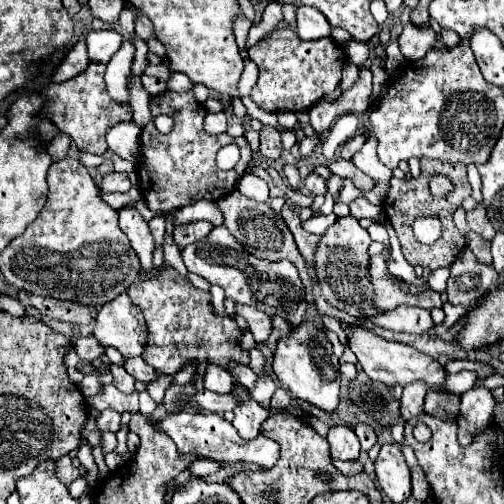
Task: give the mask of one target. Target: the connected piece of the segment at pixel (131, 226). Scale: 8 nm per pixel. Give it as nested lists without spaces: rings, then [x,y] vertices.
[[[124,206],[118,210],[118,224],[122,232],[128,236],[132,248],[138,252],[142,270],[148,270],[152,266],[152,252],[154,252],[154,238],[150,234],[148,222],[136,212],[134,206]]]

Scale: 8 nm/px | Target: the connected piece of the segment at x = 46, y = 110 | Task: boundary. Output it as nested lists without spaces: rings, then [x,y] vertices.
[[[90,62],[90,66],[78,74],[74,80],[62,84],[50,84],[44,90],[46,104],[40,110],[40,118],[50,120],[60,132],[70,134],[78,150],[90,154],[104,154],[108,150],[106,144],[106,128],[110,124],[118,124],[122,120],[130,120],[130,106],[120,106],[110,100],[104,84],[104,64]]]

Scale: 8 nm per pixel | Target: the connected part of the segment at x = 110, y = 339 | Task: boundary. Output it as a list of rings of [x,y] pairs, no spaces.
[[[122,294],[98,310],[94,336],[102,346],[112,346],[122,356],[134,358],[142,354],[148,340],[146,320],[138,306]]]

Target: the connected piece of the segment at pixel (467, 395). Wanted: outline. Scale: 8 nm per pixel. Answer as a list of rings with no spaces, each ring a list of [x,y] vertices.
[[[472,388],[461,395],[458,424],[458,442],[468,446],[474,442],[478,432],[488,428],[494,418],[494,398],[488,388]]]

